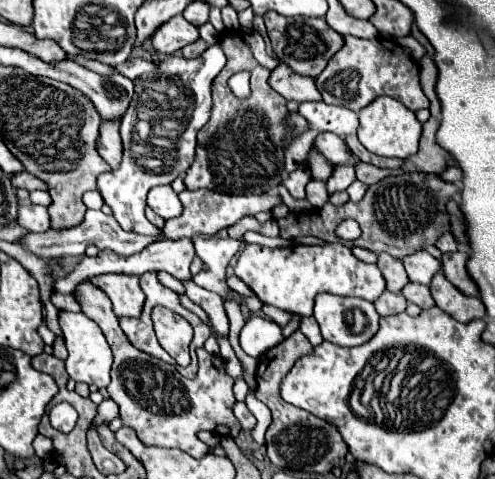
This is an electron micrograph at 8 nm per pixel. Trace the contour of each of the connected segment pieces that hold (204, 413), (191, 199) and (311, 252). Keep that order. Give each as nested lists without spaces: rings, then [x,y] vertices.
[[[91,280],[81,282],[73,294],[81,302],[81,312],[99,324],[113,350],[115,360],[111,368],[111,384],[107,386],[107,394],[119,406],[123,426],[133,428],[137,438],[145,446],[179,448],[193,458],[201,458],[205,456],[205,444],[197,438],[201,430],[233,438],[239,434],[241,426],[233,414],[235,380],[225,372],[223,358],[211,356],[209,352],[199,348],[199,374],[193,380],[187,380],[177,372],[175,366],[137,350],[127,340],[117,316],[111,310],[111,300]]]
[[[183,190],[181,194],[181,204],[183,204],[183,214],[177,218],[171,218],[165,222],[165,236],[171,240],[179,240],[179,238],[191,238],[195,234],[215,234],[221,228],[227,228],[231,224],[235,224],[239,218],[243,216],[255,216],[259,212],[271,212],[277,204],[281,204],[281,196],[279,194],[257,194],[257,196],[229,196],[229,194],[219,194],[213,190]]]
[[[247,244],[239,254],[235,274],[259,296],[263,304],[287,310],[297,316],[313,314],[313,298],[321,292],[337,296],[357,296],[375,302],[385,292],[385,280],[375,264],[365,264],[353,256],[345,244],[305,246],[295,244],[287,248],[265,248]]]

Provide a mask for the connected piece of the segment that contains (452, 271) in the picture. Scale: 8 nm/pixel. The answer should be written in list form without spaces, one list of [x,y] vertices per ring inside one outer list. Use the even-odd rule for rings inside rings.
[[[463,250],[447,252],[447,254],[443,254],[443,260],[441,260],[443,272],[449,278],[449,282],[453,282],[463,294],[479,296],[477,284],[471,280],[471,276],[467,272],[467,260],[469,260],[469,254]]]

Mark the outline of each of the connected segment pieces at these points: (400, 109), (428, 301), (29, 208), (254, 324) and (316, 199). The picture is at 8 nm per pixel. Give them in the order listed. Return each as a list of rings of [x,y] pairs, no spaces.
[[[391,96],[375,98],[369,106],[365,106],[359,112],[359,120],[361,120],[361,124],[359,124],[357,136],[369,152],[379,154],[379,156],[391,156],[391,158],[409,158],[413,154],[417,154],[423,124],[417,120],[415,112],[411,112],[399,100],[395,100]]]
[[[409,282],[409,284],[401,290],[401,294],[403,294],[409,302],[417,304],[419,308],[431,308],[431,306],[435,304],[433,298],[431,298],[429,288],[427,288],[427,286],[421,286],[421,284],[413,284],[413,282]]]
[[[21,204],[19,206],[19,216],[17,216],[17,224],[29,232],[45,232],[49,230],[49,214],[45,206],[37,206],[37,204]]]
[[[251,316],[245,322],[239,336],[239,344],[243,352],[253,358],[259,358],[265,350],[277,346],[281,340],[283,340],[283,334],[281,334],[279,324],[261,316]]]
[[[309,180],[309,184],[307,184],[307,200],[309,200],[315,208],[321,208],[321,206],[327,202],[325,182],[319,182],[319,180]]]

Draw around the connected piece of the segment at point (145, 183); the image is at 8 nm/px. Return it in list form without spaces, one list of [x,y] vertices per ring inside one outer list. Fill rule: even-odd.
[[[221,44],[209,46],[199,58],[187,60],[169,56],[159,62],[157,72],[143,74],[135,80],[133,102],[129,104],[123,122],[121,122],[121,138],[123,138],[123,160],[115,172],[101,174],[97,178],[97,190],[103,200],[113,208],[113,216],[119,226],[127,232],[151,236],[163,240],[165,236],[157,226],[153,226],[145,218],[145,196],[153,186],[171,184],[181,172],[185,172],[195,158],[195,138],[199,128],[209,120],[211,110],[211,84],[215,76],[225,66],[225,54]],[[137,118],[149,122],[149,138],[141,140],[143,152],[139,156],[139,132]]]

